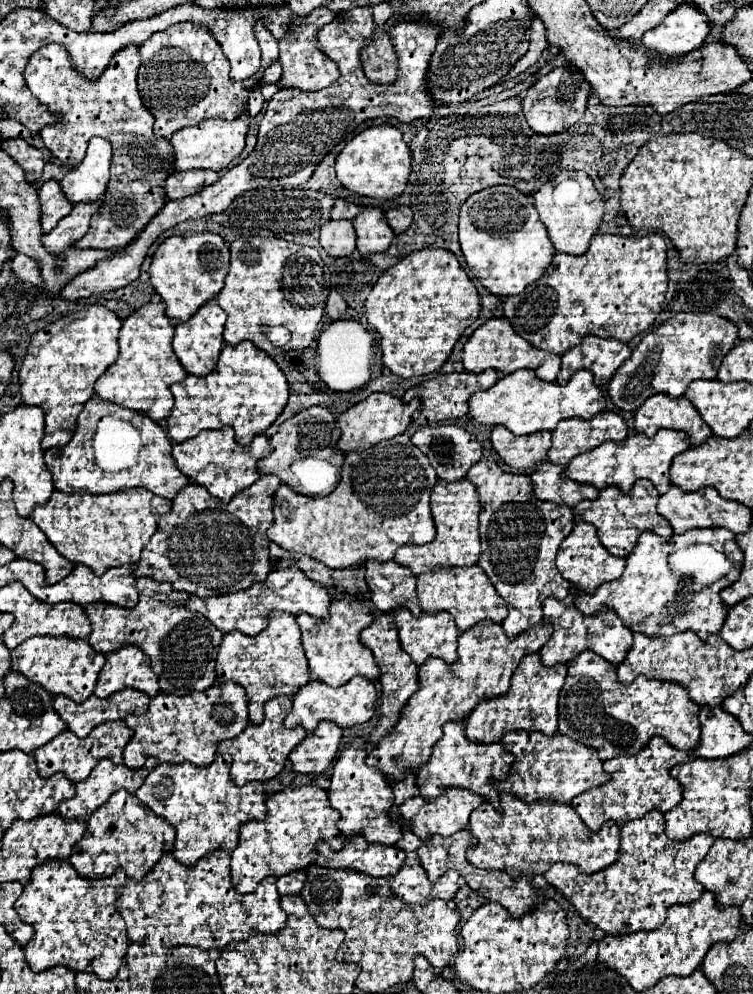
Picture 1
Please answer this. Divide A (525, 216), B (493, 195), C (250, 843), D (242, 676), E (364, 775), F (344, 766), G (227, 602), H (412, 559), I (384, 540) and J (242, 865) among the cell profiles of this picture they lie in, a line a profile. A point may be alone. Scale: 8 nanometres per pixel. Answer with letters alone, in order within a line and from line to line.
A B
C J
D
E F
G
H
I

